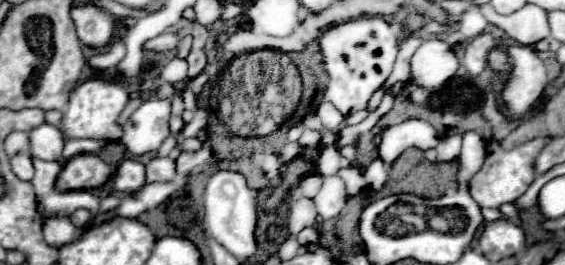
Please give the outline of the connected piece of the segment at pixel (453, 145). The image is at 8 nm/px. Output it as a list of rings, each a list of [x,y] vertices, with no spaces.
[[[459,134],[445,136],[435,150],[437,150],[437,160],[439,162],[453,162],[453,160],[457,160],[459,158],[459,150],[461,150],[461,136]]]

